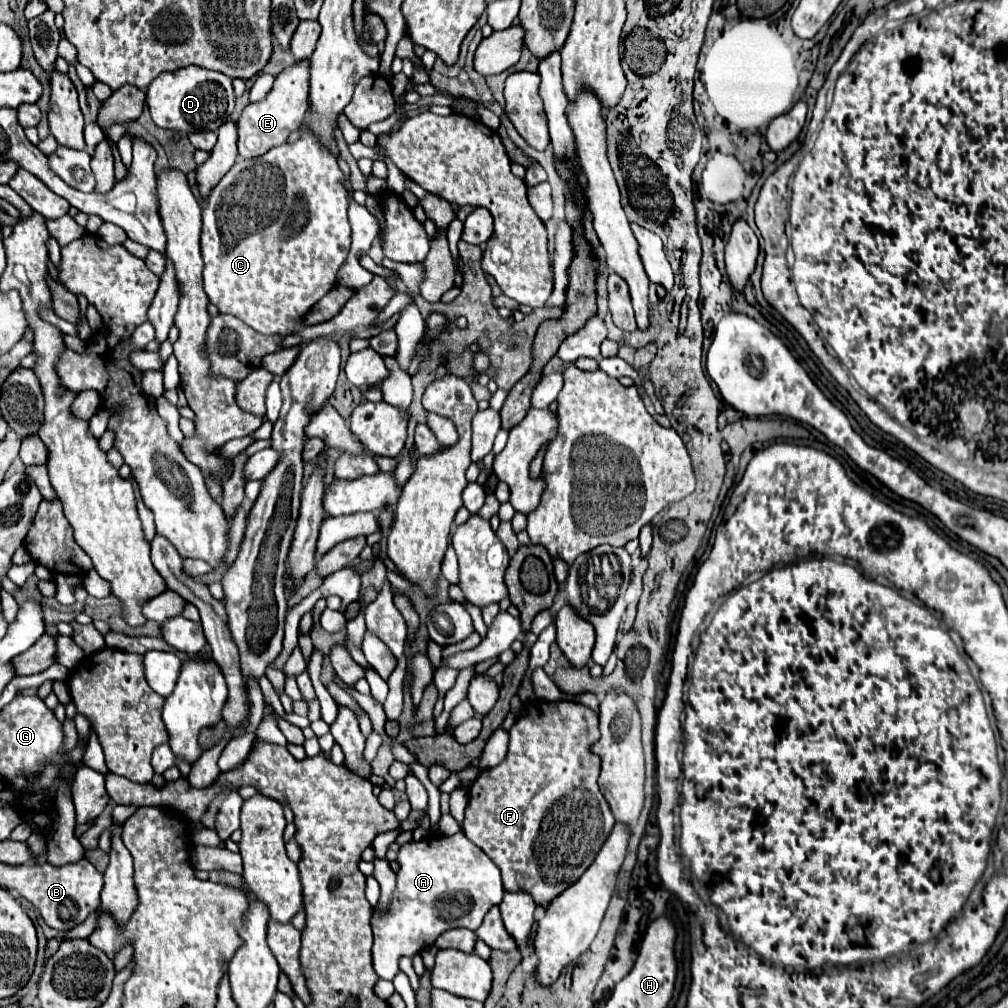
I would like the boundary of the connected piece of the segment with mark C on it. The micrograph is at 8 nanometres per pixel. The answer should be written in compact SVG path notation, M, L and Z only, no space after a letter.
M303 125L301 139L295 143L283 143L283 145L269 149L267 153L257 159L237 159L237 163L229 169L229 173L211 189L207 207L203 209L203 233L201 233L201 253L205 261L203 269L203 281L205 281L205 293L209 297L209 303L213 303L219 313L235 315L237 319L245 321L249 327L263 335L289 335L301 325L303 315L319 301L323 299L333 287L339 267L345 263L351 247L351 227L347 221L347 189L345 189L347 177L341 173L337 159L325 149L321 149L319 141L309 133L309 129Z

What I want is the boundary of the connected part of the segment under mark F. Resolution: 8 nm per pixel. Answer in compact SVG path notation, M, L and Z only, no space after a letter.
M527 701L523 713L509 731L511 741L507 757L497 767L481 771L469 787L463 833L501 869L503 887L507 891L527 891L533 895L535 903L543 907L587 871L615 827L611 809L597 787L601 761L591 751L593 743L599 739L597 725L597 713L585 705L571 701Z

